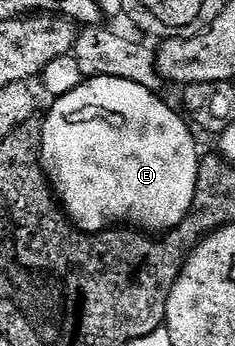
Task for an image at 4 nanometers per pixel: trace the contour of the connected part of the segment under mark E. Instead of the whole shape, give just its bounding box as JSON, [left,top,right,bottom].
[41,77,200,235]

